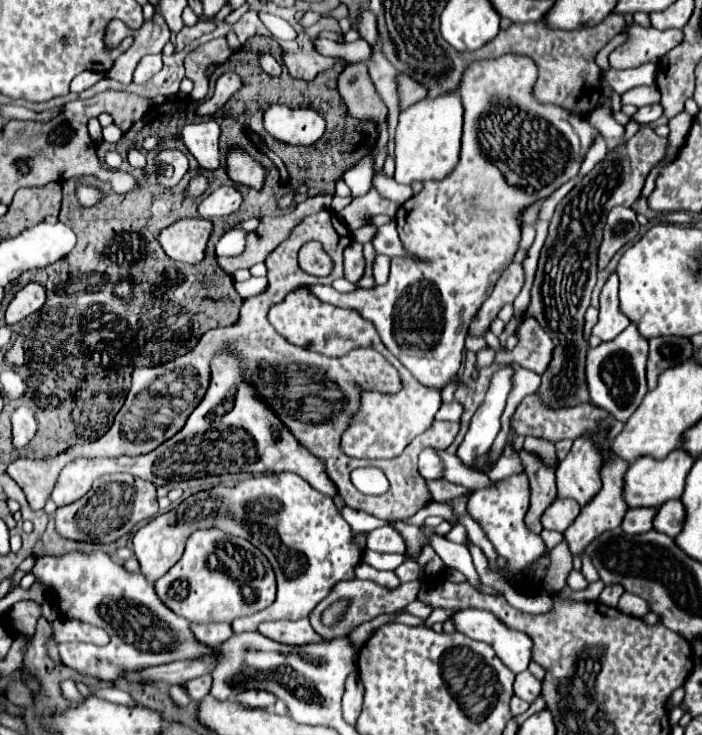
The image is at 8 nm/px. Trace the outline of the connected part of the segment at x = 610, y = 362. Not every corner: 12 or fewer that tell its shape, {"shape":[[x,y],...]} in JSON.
{"shape":[[632,324],[590,348],[592,402],[626,422],[648,392],[648,338]]}

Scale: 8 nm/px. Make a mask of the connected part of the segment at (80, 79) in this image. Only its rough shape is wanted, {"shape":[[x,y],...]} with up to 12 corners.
{"shape":[[82,72],[78,74],[70,90],[82,92],[94,86],[98,80],[104,78],[104,74],[96,72]]}

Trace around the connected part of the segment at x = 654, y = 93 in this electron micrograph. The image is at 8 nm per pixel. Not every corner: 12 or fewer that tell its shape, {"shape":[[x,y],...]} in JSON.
{"shape":[[637,86],[621,96],[621,104],[640,108],[660,103],[656,86]]}

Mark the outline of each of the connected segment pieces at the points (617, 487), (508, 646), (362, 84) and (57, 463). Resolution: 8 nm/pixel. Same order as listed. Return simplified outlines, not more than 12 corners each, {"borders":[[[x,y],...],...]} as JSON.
{"borders":[[[604,452],[604,486],[564,532],[578,556],[596,536],[620,526],[628,506],[628,462]],[[488,610],[450,616],[456,632],[488,642],[514,672],[530,664],[532,640]],[[364,64],[346,66],[338,90],[352,118],[384,122],[388,110]],[[74,456],[20,458],[8,476],[30,508],[44,508],[60,470]]]}

